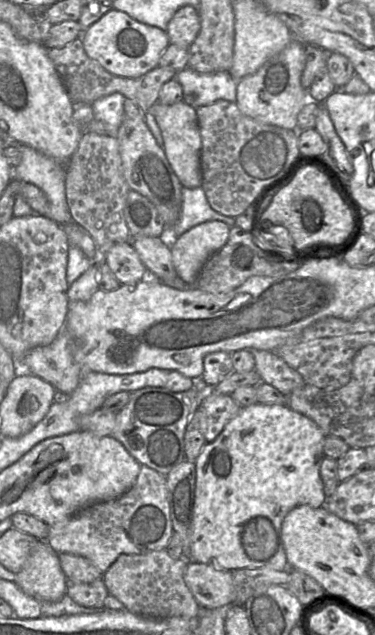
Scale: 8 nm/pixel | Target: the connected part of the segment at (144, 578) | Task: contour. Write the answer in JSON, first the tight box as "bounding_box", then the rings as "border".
{"bounding_box":[103,549,203,619],"border":[[[166,549],[140,555],[120,555],[103,574],[103,580],[109,595],[117,598],[124,605],[124,609],[138,616],[154,619],[171,617],[197,619],[203,608],[186,585],[184,575],[188,563],[184,559],[173,559]]]}

